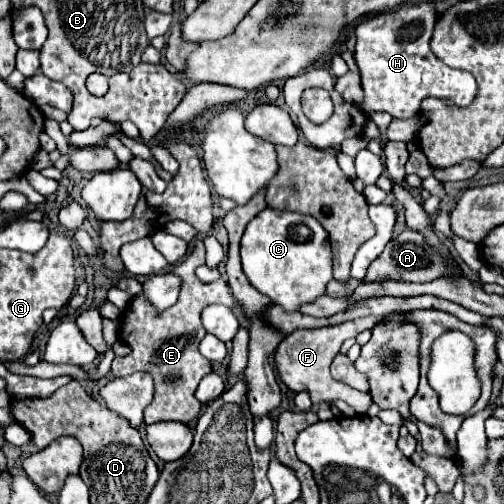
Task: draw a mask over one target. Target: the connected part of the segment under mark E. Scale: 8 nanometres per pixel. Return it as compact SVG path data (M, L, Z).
M197 239L197 247L191 255L185 257L179 265L173 267L173 273L177 273L183 279L179 301L165 313L157 315L153 307L149 307L149 301L143 301L143 295L137 295L131 305L125 309L125 321L121 327L121 341L127 341L127 345L133 349L127 357L115 357L111 365L113 377L125 377L127 373L135 371L149 371L155 379L157 391L155 399L145 407L145 423L159 423L159 421L181 421L191 423L201 413L201 403L195 397L195 389L199 381L209 375L211 363L199 353L199 343L205 337L206 330L201 323L201 311L211 303L221 303L227 307L237 307L235 297L231 295L229 285L223 279L217 279L213 283L203 283L195 277L195 267L205 263L205 247L203 241Z

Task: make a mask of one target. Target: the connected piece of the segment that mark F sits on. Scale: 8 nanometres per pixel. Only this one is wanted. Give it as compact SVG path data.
M363 317L363 319L355 319L355 321L345 321L333 327L321 327L321 329L297 329L293 333L289 333L277 347L275 351L275 367L279 371L281 381L295 393L299 391L307 391L313 399L315 405L323 403L323 401L333 401L333 399L341 399L347 405L351 405L355 409L355 413L367 413L367 409L371 407L373 399L369 393L361 393L345 383L339 383L331 377L329 367L331 361L335 359L335 355L339 353L339 347L343 345L345 339L357 337L357 333L365 331L365 329L373 329L377 323L381 323L383 319L379 317Z

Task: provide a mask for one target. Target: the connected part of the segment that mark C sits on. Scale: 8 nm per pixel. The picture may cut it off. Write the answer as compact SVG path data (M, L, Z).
M267 207L253 217L241 239L241 261L251 285L287 311L297 311L299 305L321 297L333 279L327 231L313 215L297 211Z

